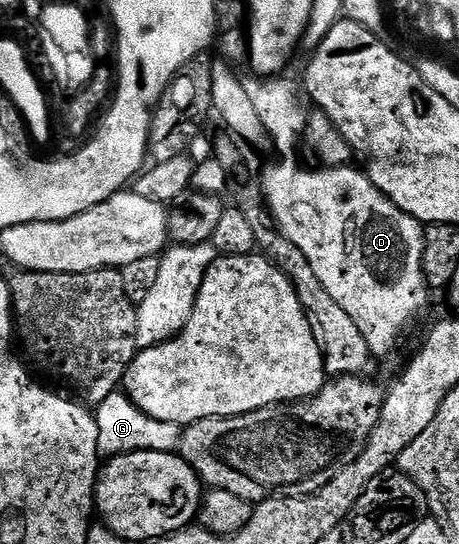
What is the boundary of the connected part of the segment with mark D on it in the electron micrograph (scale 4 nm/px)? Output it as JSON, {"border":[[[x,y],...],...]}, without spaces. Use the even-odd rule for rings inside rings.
{"border":[[[289,157],[285,161],[285,170],[281,170],[279,166],[273,165],[265,173],[265,178],[259,181],[261,191],[265,195],[265,203],[273,219],[277,223],[277,228],[281,230],[281,234],[285,236],[291,243],[295,243],[295,247],[299,247],[299,251],[303,251],[303,255],[307,255],[307,263],[311,263],[311,267],[315,270],[315,276],[319,278],[319,283],[323,283],[323,288],[335,298],[335,303],[339,303],[339,307],[343,307],[343,311],[347,311],[347,315],[351,315],[351,320],[358,325],[359,331],[363,331],[363,339],[367,339],[367,343],[371,347],[374,355],[381,353],[389,353],[397,345],[397,340],[401,337],[401,332],[420,315],[425,309],[425,304],[429,301],[431,290],[429,284],[425,282],[425,272],[421,264],[423,263],[423,243],[425,242],[425,229],[422,222],[416,221],[411,215],[407,215],[395,203],[391,203],[391,199],[387,195],[383,195],[383,191],[379,191],[379,187],[375,187],[375,183],[369,177],[368,172],[361,173],[354,167],[346,167],[343,169],[327,169],[324,167],[316,167],[317,169],[301,169],[301,165],[295,158]]]}

